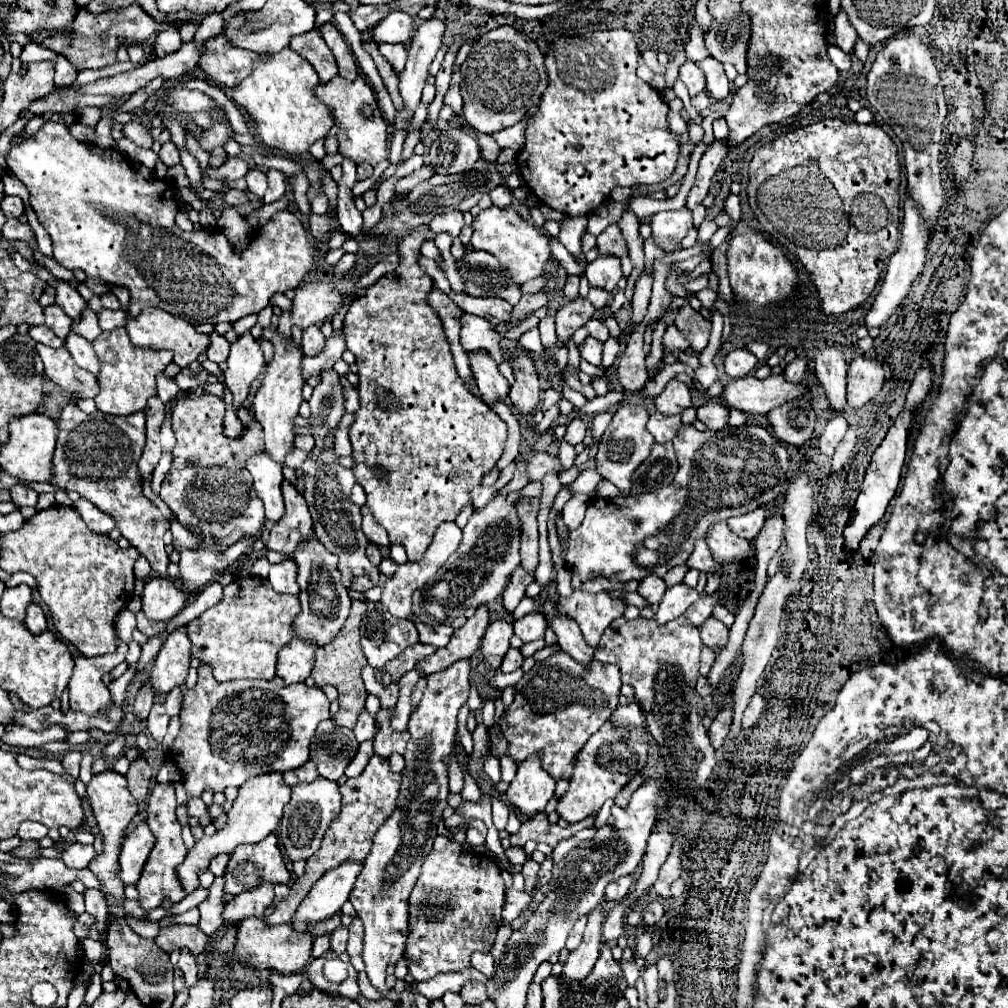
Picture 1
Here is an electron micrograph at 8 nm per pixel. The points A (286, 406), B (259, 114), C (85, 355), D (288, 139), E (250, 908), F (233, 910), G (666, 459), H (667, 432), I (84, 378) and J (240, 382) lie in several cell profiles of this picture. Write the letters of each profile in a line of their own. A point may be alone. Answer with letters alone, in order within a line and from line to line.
A
B D
C
E F
G
H
I
J

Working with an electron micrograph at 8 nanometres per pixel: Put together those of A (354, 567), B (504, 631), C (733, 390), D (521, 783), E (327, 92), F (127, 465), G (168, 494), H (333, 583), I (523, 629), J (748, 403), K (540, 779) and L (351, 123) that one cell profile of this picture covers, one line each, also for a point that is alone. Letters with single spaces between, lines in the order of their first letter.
A
B
C J
D K
E L
F
G
H
I

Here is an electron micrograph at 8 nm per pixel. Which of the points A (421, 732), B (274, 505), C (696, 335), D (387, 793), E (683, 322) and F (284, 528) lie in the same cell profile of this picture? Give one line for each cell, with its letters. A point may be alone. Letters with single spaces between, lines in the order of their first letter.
A
B
C E
D
F

